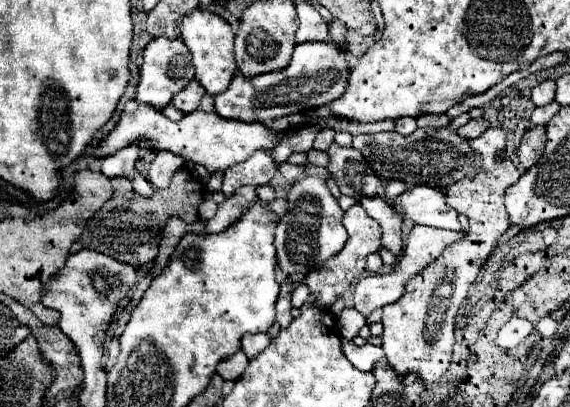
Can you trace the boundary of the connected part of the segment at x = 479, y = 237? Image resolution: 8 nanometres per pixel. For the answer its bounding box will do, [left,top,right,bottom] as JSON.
[381,127,521,383]

